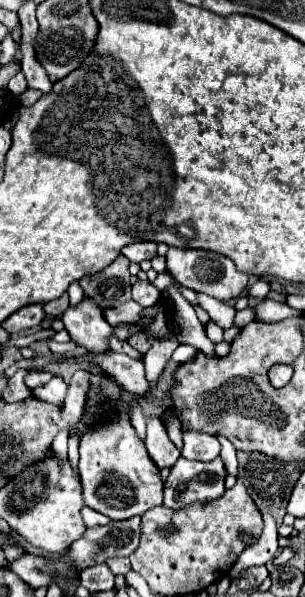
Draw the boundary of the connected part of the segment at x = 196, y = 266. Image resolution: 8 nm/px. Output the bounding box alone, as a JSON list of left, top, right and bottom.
[166,249,248,301]

